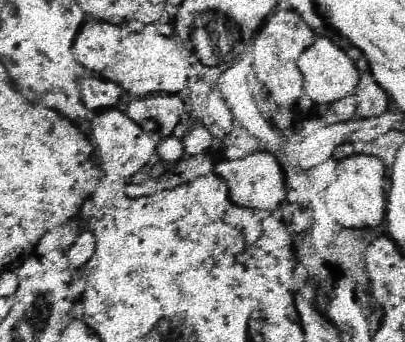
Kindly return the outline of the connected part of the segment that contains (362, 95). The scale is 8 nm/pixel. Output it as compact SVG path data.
M367 71L361 73L353 95L357 99L357 117L373 117L383 113L387 101L385 91L373 81L373 77Z

